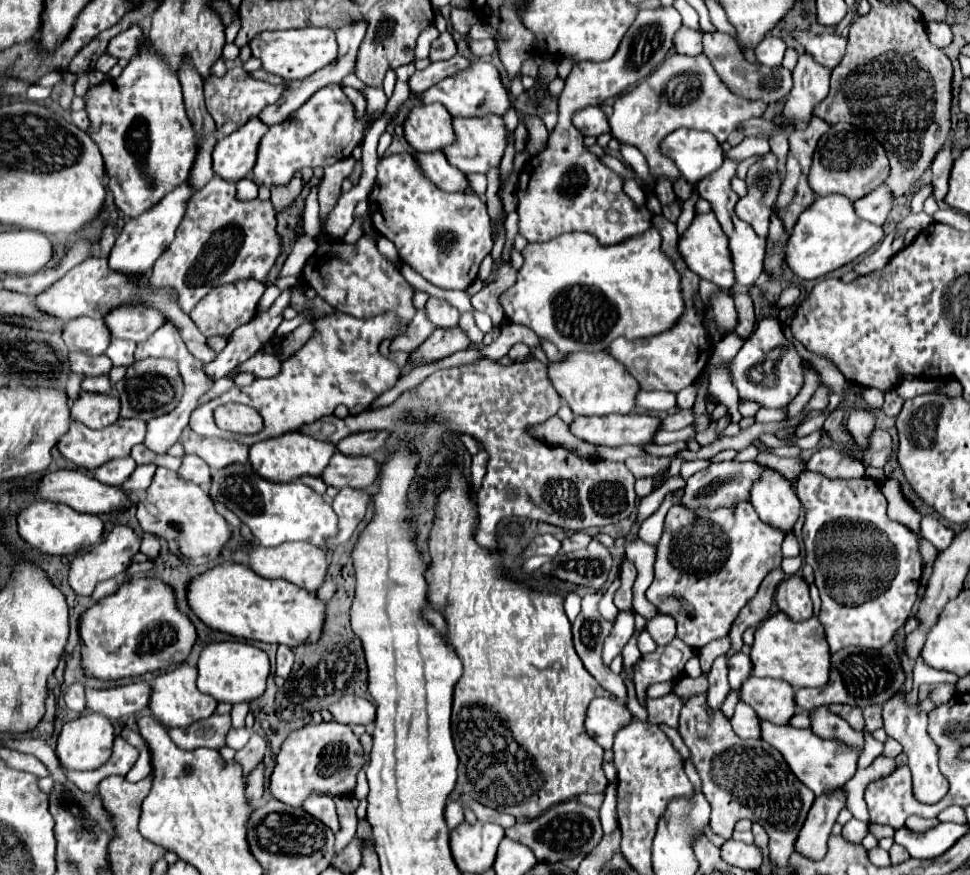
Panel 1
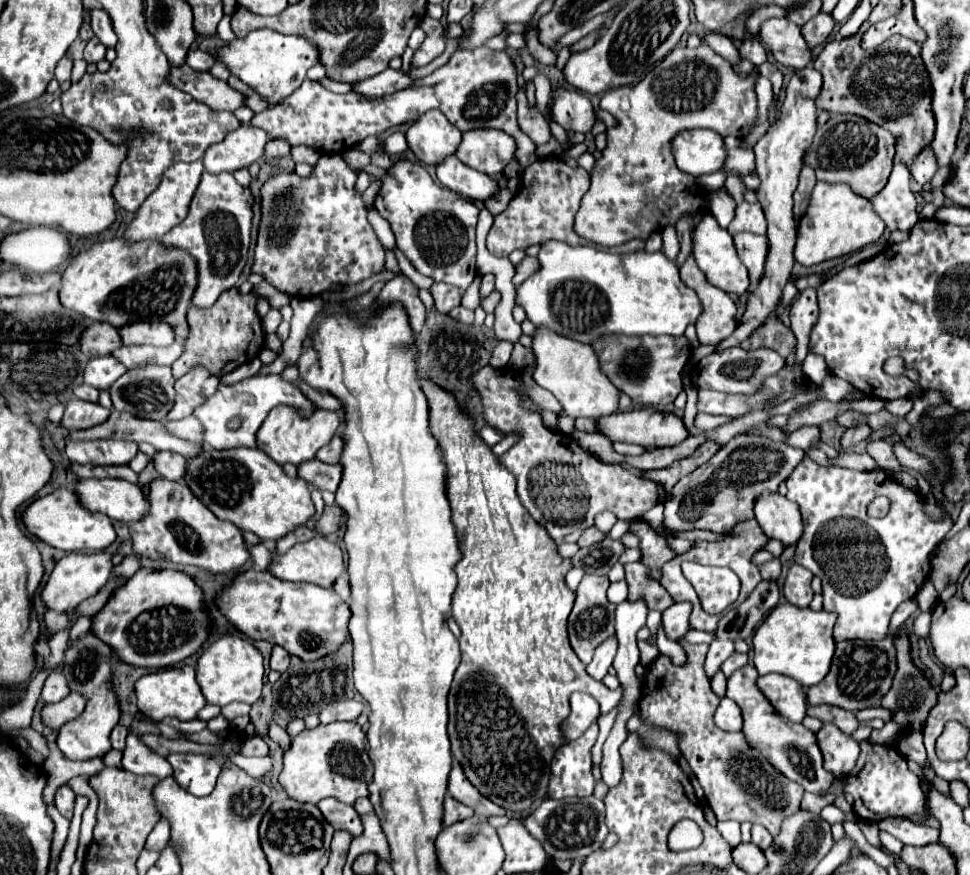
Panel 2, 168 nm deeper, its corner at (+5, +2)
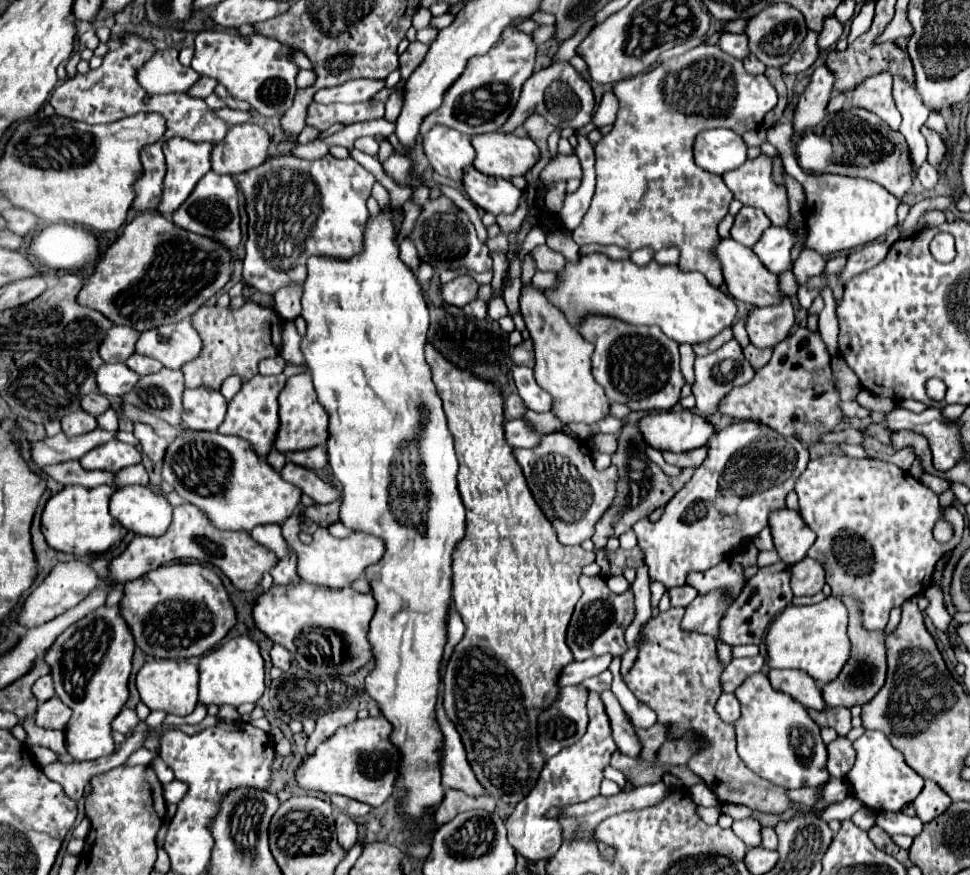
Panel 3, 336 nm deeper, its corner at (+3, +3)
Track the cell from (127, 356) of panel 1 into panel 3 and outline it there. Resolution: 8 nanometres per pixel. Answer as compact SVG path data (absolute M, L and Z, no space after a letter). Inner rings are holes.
M132 354L128 360L126 360L126 366L132 368L136 374L140 376L148 376L152 372L158 372L162 368L162 364L154 358L148 358L148 356L140 356L140 354Z

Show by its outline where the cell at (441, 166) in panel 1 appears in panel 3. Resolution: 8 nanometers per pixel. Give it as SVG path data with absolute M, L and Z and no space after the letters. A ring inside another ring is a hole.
M474 166L466 168L462 184L468 198L488 214L512 214L520 206L522 190L518 190L510 180L486 176Z

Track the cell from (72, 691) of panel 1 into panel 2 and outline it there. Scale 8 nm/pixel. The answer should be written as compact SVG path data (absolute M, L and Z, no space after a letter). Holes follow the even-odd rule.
M52 673L42 689L42 699L46 703L58 703L70 695L70 687L66 685L66 677L60 673Z

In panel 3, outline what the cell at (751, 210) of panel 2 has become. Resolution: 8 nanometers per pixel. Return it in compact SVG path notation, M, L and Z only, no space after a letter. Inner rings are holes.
M742 206L742 210L734 218L734 226L730 232L736 242L744 246L754 246L768 226L770 220L764 216L764 212L760 212L758 208Z

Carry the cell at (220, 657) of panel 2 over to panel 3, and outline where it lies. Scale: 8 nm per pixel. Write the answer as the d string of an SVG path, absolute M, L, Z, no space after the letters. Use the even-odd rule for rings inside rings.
M238 636L202 656L200 664L200 702L202 704L234 704L258 702L264 694L264 660L258 644L248 636Z

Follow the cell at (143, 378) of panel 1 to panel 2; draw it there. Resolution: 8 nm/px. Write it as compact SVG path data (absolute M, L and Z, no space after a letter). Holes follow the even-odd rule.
M146 363L146 365L134 367L134 369L126 371L126 373L110 387L110 395L112 395L114 409L134 413L134 417L146 417L146 419L162 421L162 419L168 415L168 411L172 409L174 399L176 399L174 381L176 381L176 379L174 379L174 375L172 375L172 367L168 367L168 365Z

